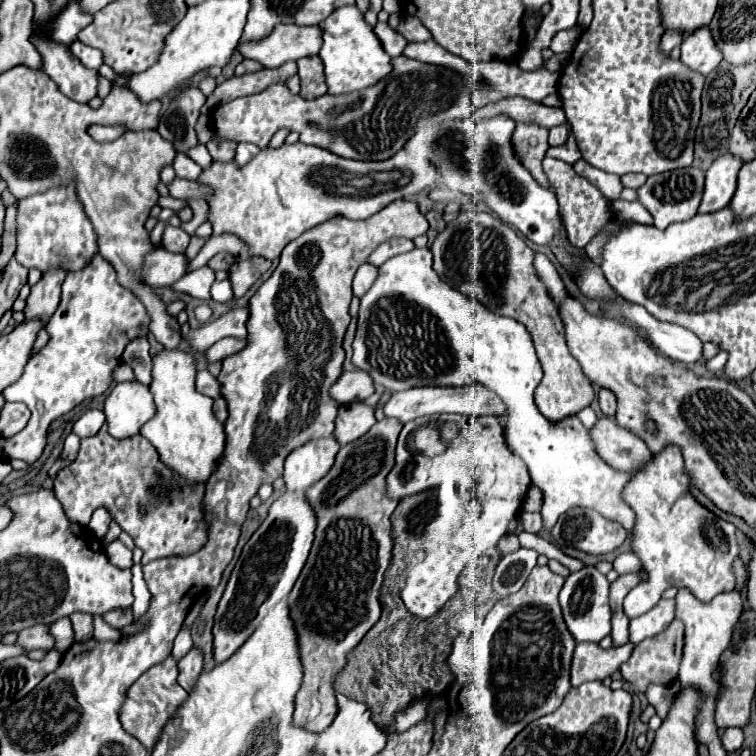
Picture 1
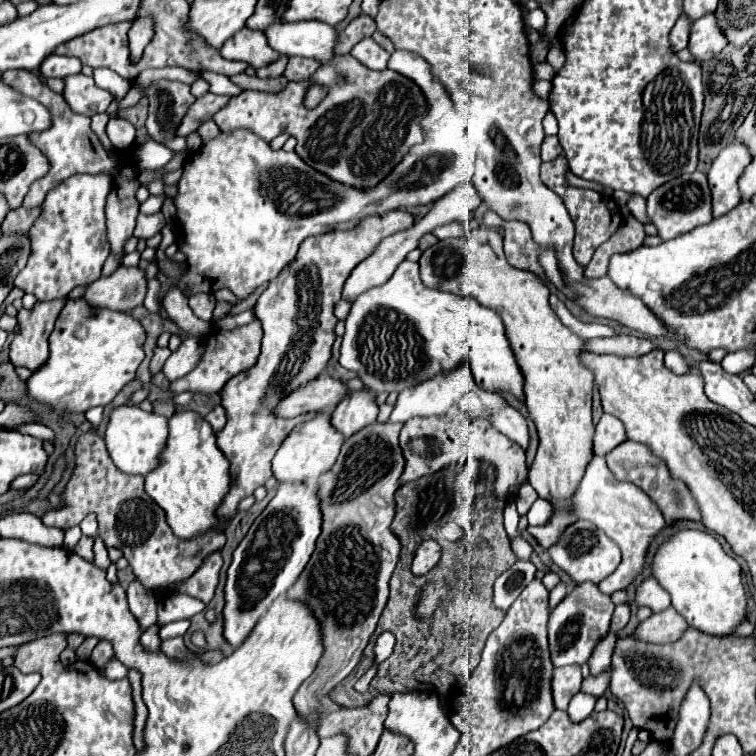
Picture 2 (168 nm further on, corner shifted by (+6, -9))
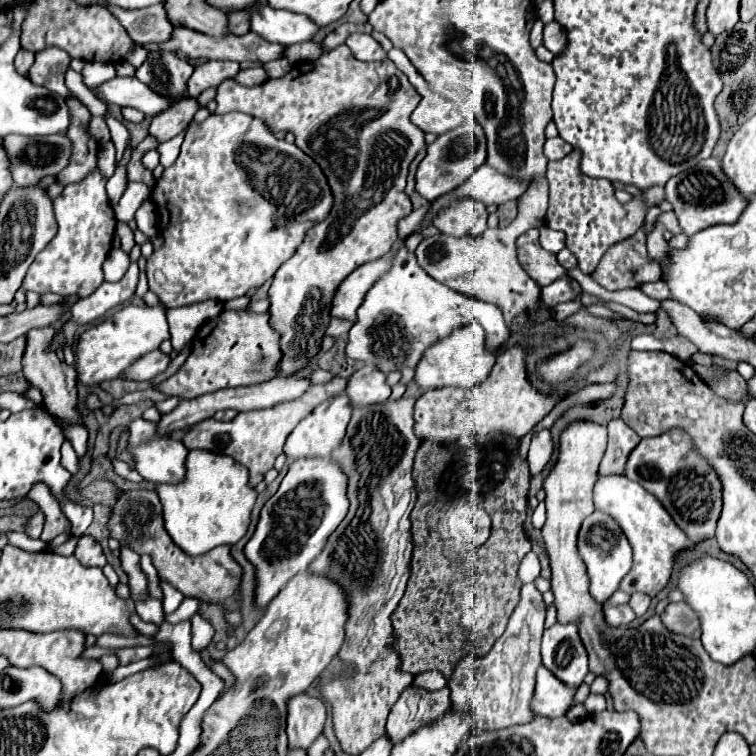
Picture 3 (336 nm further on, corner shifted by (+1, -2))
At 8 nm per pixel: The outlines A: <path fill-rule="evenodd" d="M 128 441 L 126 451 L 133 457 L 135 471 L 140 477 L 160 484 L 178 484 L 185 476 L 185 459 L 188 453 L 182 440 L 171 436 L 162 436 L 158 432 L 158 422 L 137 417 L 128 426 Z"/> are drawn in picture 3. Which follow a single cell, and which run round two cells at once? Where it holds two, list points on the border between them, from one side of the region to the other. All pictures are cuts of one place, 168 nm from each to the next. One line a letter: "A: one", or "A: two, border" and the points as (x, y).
A: one

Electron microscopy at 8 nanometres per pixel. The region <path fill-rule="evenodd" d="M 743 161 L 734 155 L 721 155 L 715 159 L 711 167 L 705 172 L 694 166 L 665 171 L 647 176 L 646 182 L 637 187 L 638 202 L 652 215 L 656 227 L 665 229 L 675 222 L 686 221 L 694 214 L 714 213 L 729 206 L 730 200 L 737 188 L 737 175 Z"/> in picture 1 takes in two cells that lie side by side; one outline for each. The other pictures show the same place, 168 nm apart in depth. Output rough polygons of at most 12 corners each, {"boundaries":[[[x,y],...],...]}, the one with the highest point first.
{"boundaries":[[[721,155],[705,172],[697,213],[724,210],[743,161]],[[705,171],[647,176],[638,202],[665,229],[697,214]]]}

